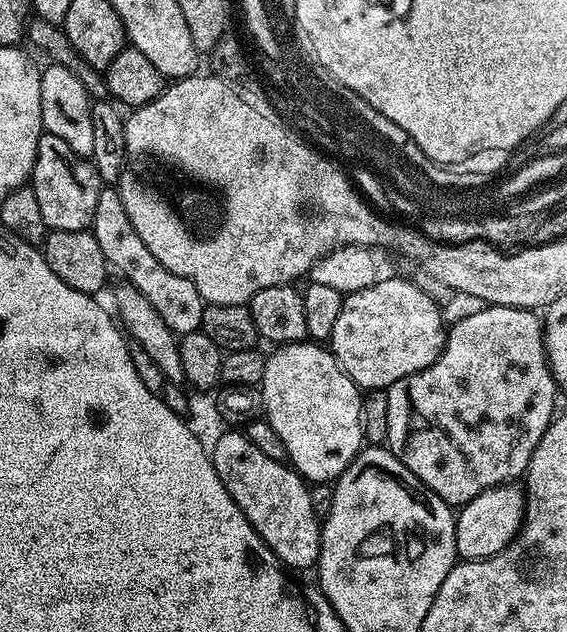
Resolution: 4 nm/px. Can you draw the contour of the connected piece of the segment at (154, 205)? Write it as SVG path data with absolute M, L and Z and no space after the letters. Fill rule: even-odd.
M187 76L167 84L161 95L149 101L147 105L137 106L131 112L134 114L125 118L126 164L121 177L116 182L116 188L124 203L124 211L128 211L128 220L132 222L132 227L136 227L136 235L140 235L140 239L144 239L148 251L152 251L152 255L156 255L156 259L160 259L160 263L164 263L164 267L168 267L168 271L172 271L172 275L184 275L184 279L188 279L188 283L192 283L192 287L196 287L196 291L200 291L206 305L246 305L252 299L252 295L256 295L256 291L264 291L264 287L280 287L297 282L297 277L305 278L320 258L325 257L331 249L337 249L343 245L361 245L374 251L387 249L390 253L411 257L418 263L425 262L426 258L433 255L436 248L435 242L427 237L421 229L410 223L393 225L392 222L385 221L373 209L375 206L359 192L353 180L329 156L319 155L315 152L301 136L291 132L277 116L271 115L269 112L267 112L268 114L261 113L258 105L253 106L244 102L219 77L198 76Z

